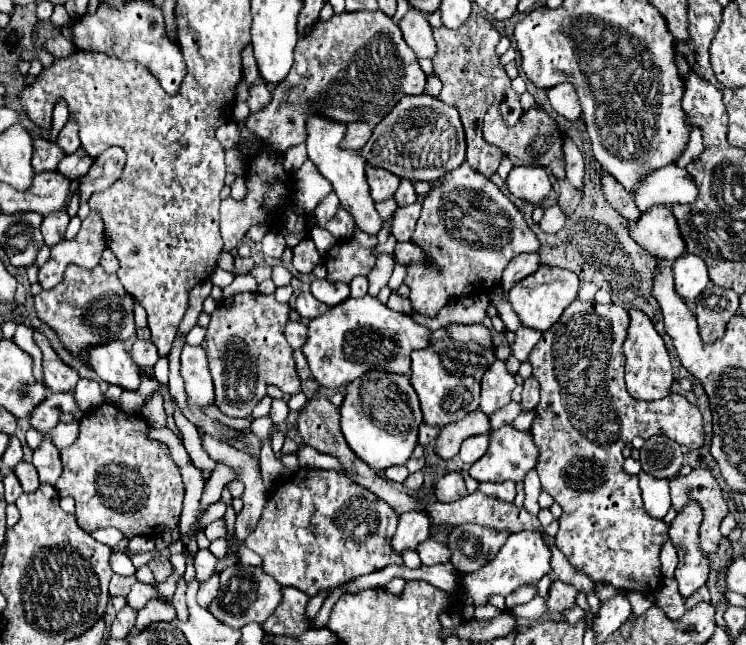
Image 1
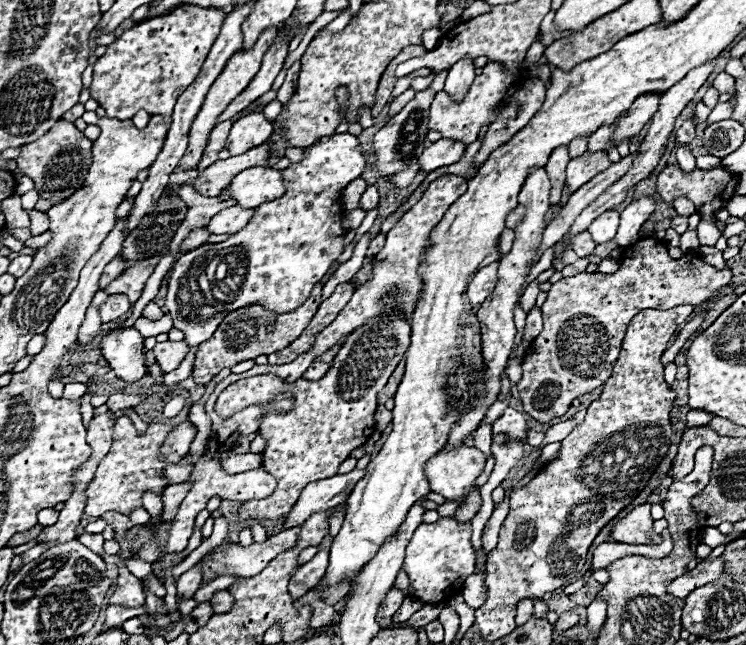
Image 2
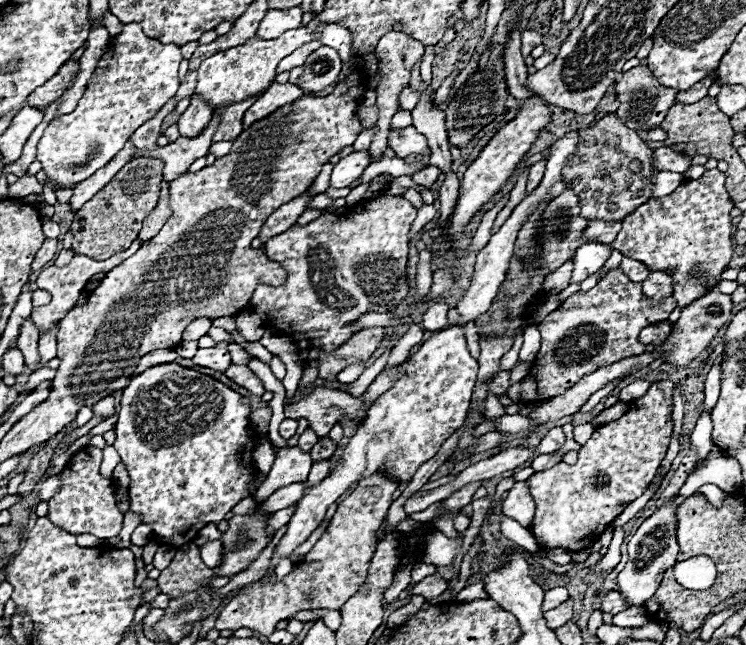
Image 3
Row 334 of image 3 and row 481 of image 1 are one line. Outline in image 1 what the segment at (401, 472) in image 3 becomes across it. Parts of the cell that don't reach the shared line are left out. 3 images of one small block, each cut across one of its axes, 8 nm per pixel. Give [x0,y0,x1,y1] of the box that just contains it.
[432,470,468,502]

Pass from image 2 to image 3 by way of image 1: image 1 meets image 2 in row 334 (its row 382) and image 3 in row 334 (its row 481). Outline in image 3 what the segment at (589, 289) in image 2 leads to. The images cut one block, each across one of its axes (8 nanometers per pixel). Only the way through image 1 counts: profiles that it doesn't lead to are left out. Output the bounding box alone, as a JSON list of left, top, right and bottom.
[520,268,675,404]

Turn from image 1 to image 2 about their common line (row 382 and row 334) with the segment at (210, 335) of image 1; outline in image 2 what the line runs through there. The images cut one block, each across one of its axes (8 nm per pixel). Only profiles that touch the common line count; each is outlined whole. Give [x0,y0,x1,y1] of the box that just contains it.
[192,284,322,384]

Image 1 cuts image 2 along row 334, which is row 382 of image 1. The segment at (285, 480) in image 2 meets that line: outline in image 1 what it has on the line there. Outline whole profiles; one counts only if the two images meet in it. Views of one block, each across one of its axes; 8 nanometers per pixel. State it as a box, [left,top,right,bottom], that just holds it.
[340,372,422,472]

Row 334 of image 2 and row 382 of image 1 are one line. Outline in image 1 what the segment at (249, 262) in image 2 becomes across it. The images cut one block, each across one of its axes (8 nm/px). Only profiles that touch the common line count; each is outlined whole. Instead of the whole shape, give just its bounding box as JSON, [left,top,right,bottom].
[182,346,214,406]

